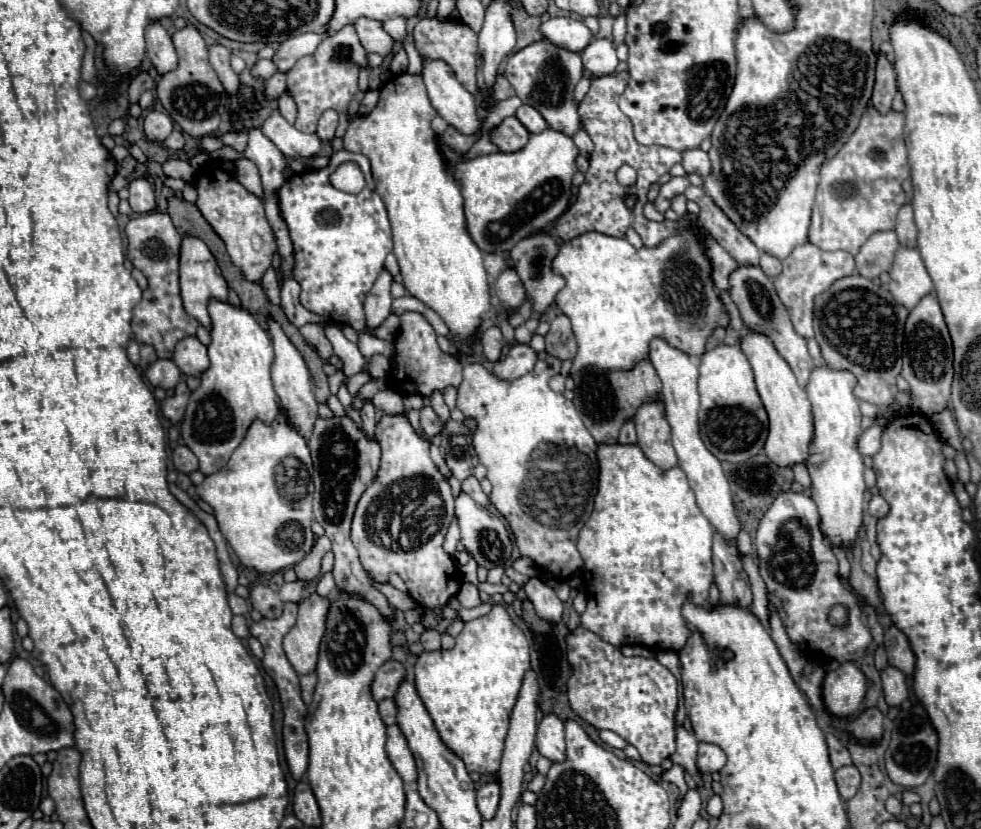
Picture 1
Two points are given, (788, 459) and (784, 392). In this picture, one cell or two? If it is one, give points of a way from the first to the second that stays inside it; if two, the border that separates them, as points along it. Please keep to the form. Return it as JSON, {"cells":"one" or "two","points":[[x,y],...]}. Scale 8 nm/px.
{"cells":"one","points":[[787,426]]}

